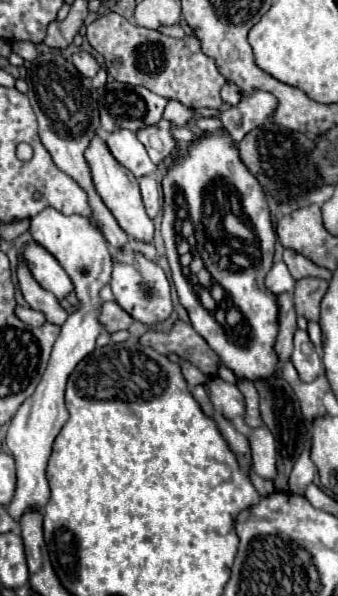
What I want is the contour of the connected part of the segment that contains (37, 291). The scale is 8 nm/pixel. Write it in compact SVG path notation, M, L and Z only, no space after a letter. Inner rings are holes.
M19 254L19 264L17 264L17 280L19 280L19 288L21 288L21 294L23 294L25 302L33 310L45 312L45 316L47 316L47 320L51 324L62 326L63 322L68 318L68 313L61 308L59 300L51 292L47 292L45 288L41 288L37 284L37 280L29 272L27 262L25 262L25 258L21 254Z

